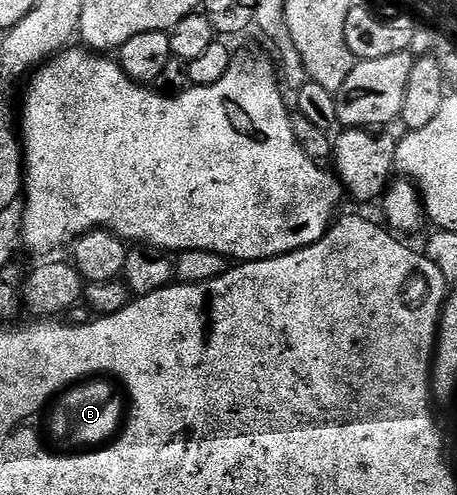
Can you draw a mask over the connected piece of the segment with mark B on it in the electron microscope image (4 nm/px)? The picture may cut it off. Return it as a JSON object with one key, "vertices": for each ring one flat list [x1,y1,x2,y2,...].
{"vertices":[[92,368,82,379,72,378,67,387,46,400,27,419,27,429,32,431,37,444,48,454,55,454,60,461,74,459,87,462,100,454,115,449,113,443,119,437,119,419,127,417,123,397,131,391,129,379,122,372]]}

